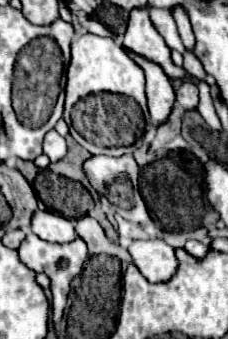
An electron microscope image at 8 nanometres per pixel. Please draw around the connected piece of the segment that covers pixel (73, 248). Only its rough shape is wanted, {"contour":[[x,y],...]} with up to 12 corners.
{"contour":[[27,233],[19,259],[51,281],[53,323],[88,259],[83,239],[65,245]]}

